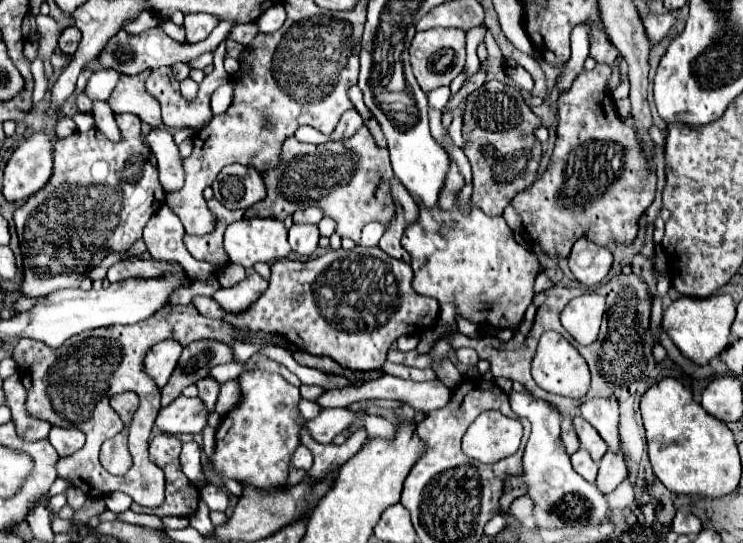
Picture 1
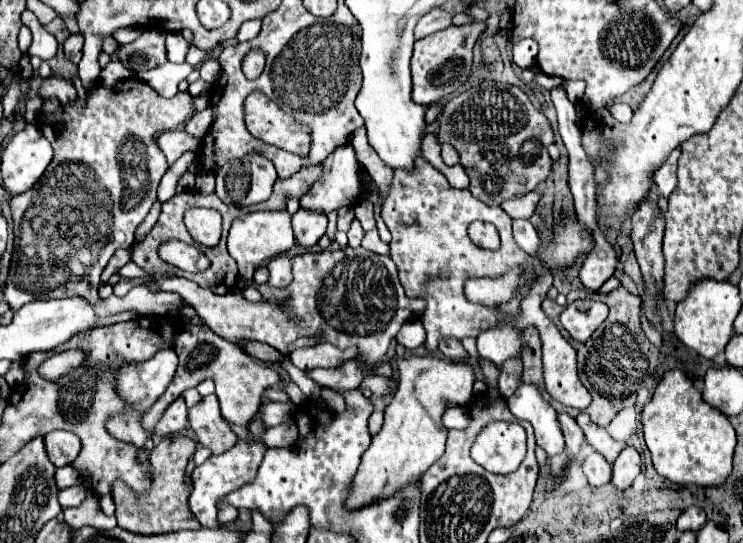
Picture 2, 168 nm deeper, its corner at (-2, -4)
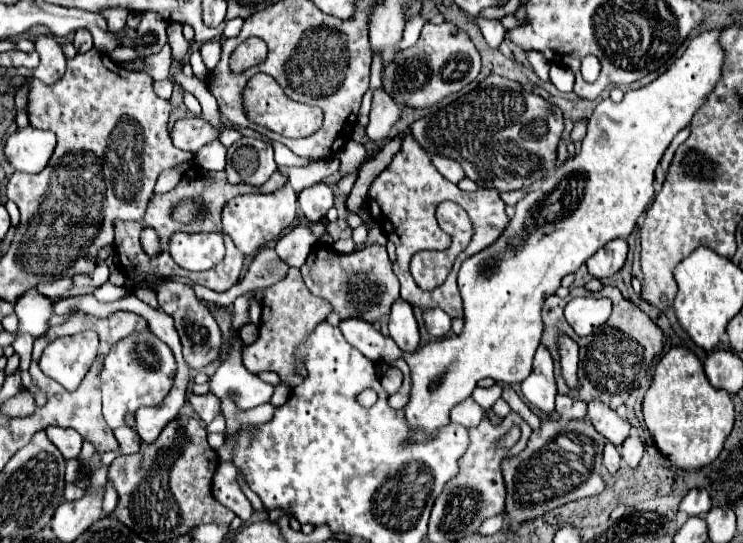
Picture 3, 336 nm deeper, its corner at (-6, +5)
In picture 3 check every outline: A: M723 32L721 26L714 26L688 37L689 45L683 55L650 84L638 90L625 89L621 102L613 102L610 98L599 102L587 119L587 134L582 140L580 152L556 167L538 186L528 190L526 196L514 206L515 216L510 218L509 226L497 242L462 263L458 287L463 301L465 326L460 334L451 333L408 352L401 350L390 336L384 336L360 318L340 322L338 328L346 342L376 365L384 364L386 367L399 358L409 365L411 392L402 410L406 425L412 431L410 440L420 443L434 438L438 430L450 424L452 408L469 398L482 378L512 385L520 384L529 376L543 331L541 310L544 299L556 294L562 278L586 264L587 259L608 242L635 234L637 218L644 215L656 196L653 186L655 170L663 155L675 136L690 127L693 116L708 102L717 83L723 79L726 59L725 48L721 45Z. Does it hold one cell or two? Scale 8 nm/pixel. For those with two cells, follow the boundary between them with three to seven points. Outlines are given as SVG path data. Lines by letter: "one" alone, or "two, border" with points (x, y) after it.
A: one

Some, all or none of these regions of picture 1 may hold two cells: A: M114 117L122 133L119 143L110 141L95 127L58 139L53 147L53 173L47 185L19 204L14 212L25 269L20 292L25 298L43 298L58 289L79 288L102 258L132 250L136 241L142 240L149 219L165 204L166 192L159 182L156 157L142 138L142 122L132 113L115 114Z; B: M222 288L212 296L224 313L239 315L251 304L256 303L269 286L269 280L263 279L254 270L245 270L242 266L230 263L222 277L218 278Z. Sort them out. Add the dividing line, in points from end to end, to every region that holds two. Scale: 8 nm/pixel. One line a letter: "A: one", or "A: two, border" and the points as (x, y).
A: one
B: two, border (247, 271), (246, 276), (237, 284), (222, 288)

